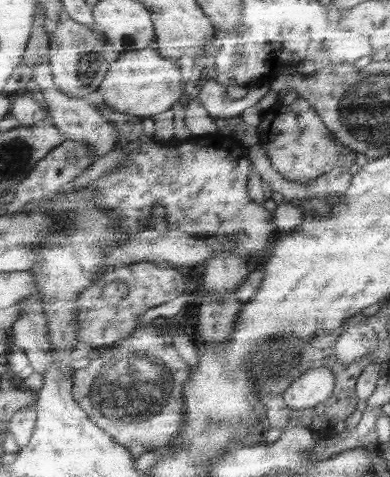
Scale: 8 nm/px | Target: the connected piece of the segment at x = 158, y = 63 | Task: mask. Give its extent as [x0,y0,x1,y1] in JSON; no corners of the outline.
[99,46,187,118]

